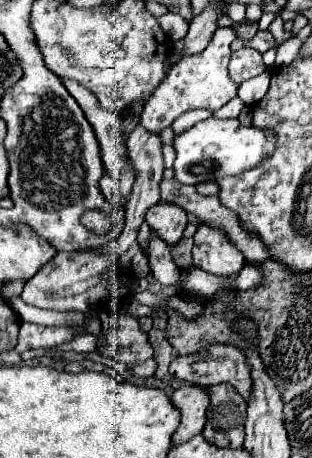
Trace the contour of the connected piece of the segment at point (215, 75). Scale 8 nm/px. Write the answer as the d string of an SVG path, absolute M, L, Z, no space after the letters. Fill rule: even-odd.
M234 27L219 28L213 34L213 40L209 42L209 46L203 50L203 54L199 52L199 54L181 58L169 70L169 74L161 80L161 84L155 88L153 96L147 100L141 116L141 126L147 128L149 132L159 134L163 128L171 126L171 122L187 110L195 110L195 108L217 110L223 104L227 104L231 98L235 98L239 86L231 82L231 78L227 76L227 64L231 56L231 44L236 37Z

